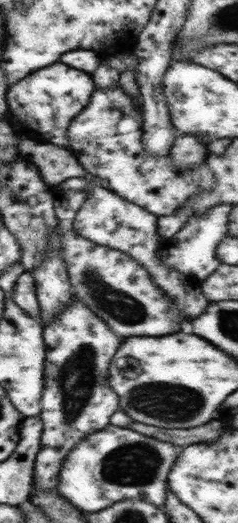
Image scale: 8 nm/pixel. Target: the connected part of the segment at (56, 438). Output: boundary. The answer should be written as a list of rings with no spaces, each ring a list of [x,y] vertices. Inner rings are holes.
[[[74,296],[63,313],[57,315],[51,323],[43,328],[43,338],[46,346],[44,390],[40,400],[40,417],[43,421],[41,450],[34,460],[34,482],[43,490],[58,490],[58,478],[63,461],[70,450],[85,437],[103,430],[110,425],[111,414],[117,412],[119,398],[109,386],[109,364],[121,346],[119,337],[109,329],[109,326],[97,315],[91,313],[88,307]]]

